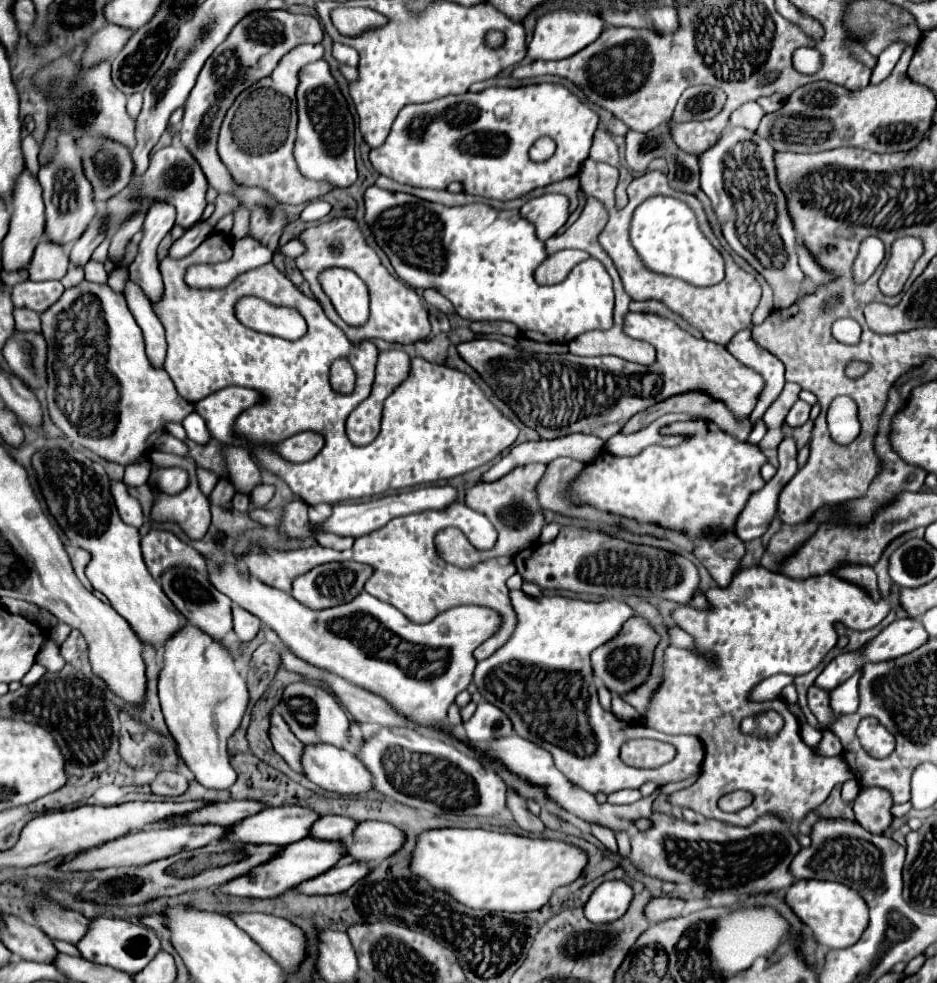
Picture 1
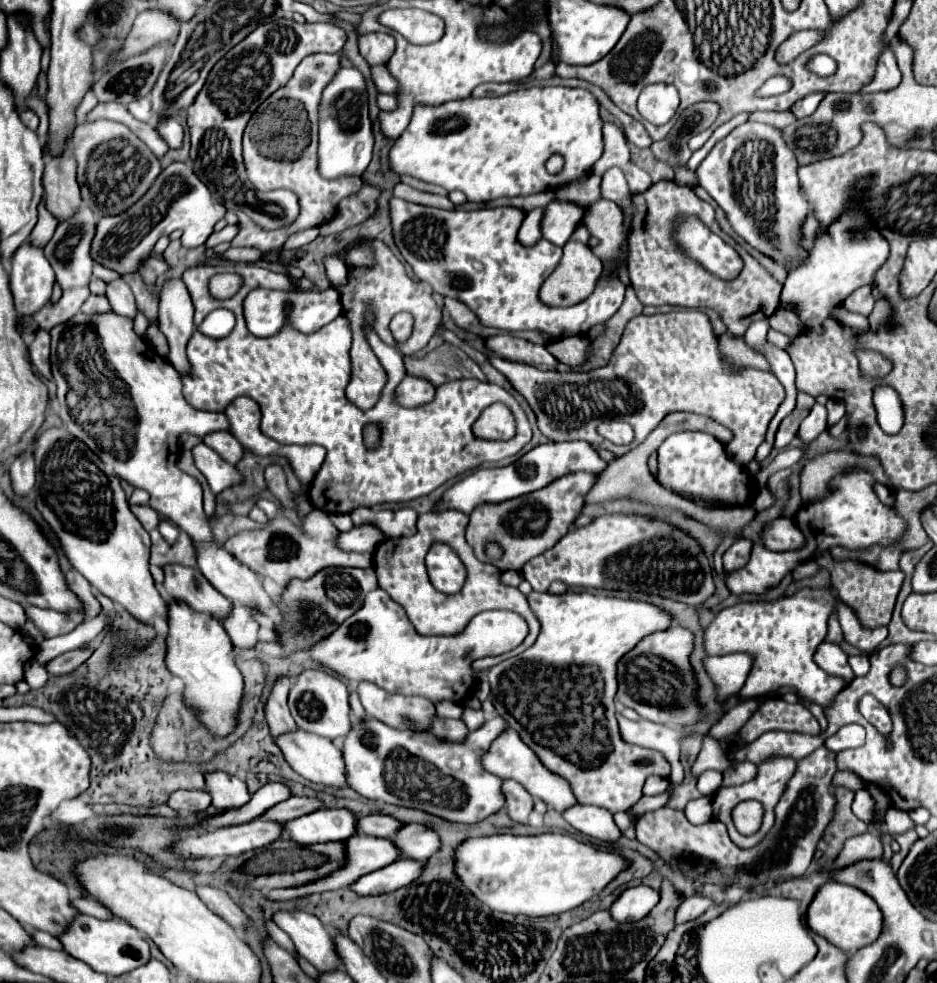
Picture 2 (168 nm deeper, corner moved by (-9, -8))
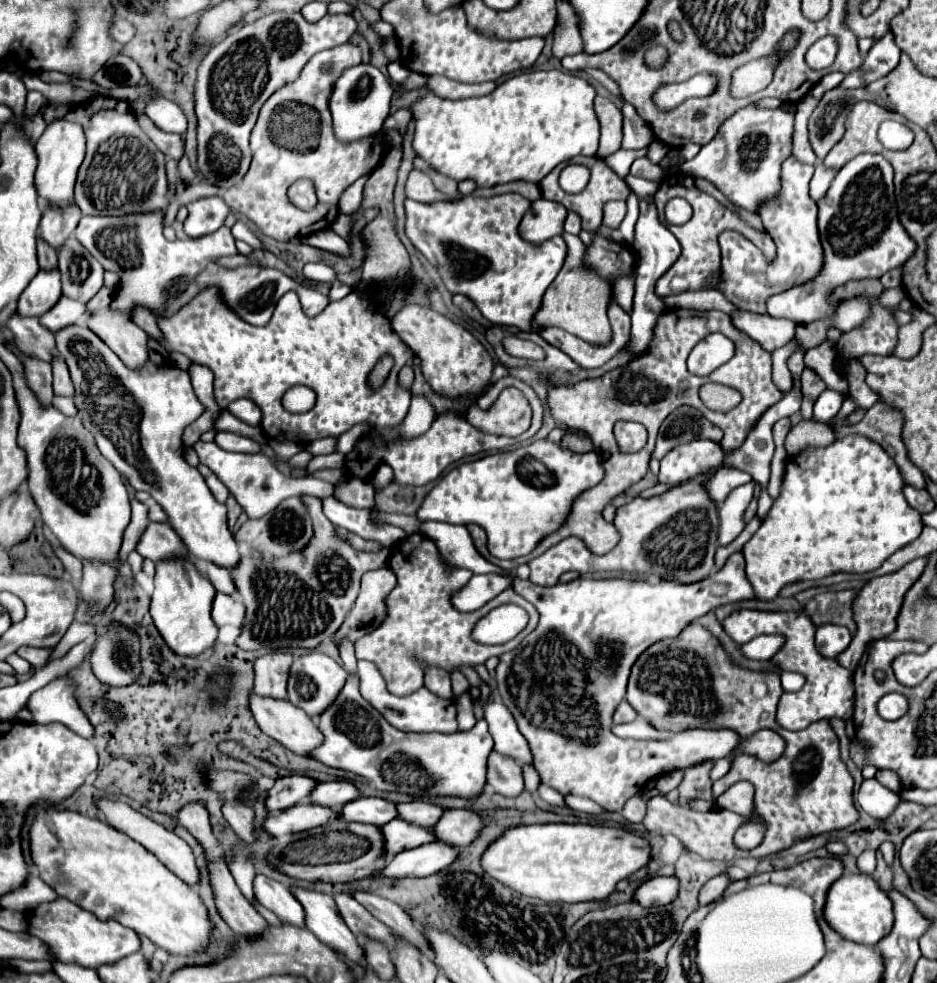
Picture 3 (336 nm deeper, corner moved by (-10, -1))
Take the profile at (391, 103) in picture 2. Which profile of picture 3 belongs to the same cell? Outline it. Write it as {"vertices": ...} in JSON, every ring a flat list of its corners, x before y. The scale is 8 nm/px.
{"vertices":[[402,108,387,117,383,124,383,128,396,129,400,132,401,136,404,137,407,126,411,120,411,112]]}

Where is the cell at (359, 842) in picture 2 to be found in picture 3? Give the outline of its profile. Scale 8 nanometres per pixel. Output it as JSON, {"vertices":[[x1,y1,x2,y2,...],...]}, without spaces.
{"vertices":[[393,819,381,825,381,833,385,833,385,853,389,853,389,857,433,841,433,835,429,829,415,827,401,819]]}

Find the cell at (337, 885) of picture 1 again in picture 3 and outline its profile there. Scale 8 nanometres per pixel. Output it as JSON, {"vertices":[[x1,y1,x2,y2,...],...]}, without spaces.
{"vertices":[[433,841,429,845,419,845,417,849,401,851,391,861,387,861,385,869,379,875,383,877,427,877,439,873,447,865,451,865,457,857,457,851,441,841]]}

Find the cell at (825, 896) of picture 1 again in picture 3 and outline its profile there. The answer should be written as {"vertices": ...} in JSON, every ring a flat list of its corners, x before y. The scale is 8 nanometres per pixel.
{"vertices":[[851,873,839,877,827,891,827,901,823,909,823,917,831,929,835,929,847,941,877,945,891,927,893,927,893,905,887,893,865,873]]}

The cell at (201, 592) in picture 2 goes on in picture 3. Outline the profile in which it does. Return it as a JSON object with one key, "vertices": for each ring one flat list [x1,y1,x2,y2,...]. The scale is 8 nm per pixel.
{"vertices":[[149,523,137,545,137,551,155,563,185,557,185,545,169,523]]}

